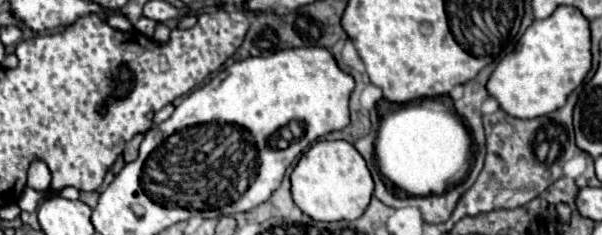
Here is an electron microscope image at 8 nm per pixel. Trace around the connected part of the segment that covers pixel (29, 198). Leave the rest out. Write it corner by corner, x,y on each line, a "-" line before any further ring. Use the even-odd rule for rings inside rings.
26,188
26,190
22,192
20,200
18,200
18,206
20,206
22,210
26,210
26,212
34,212
38,200
44,198
46,194
48,194
48,192
36,192
36,190
32,190
32,188

